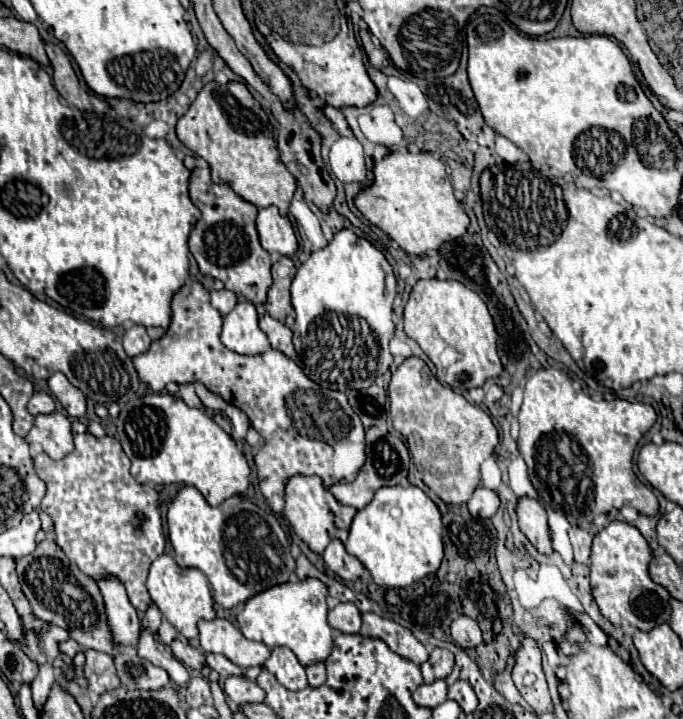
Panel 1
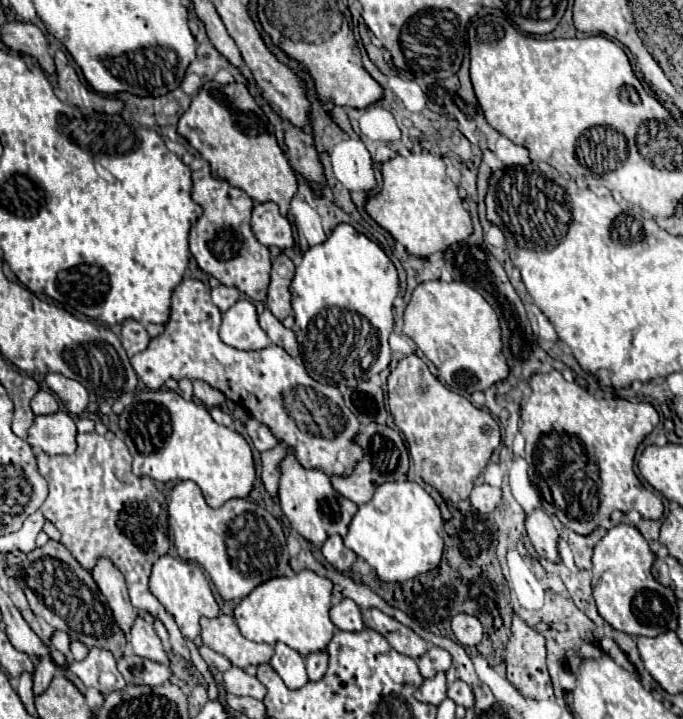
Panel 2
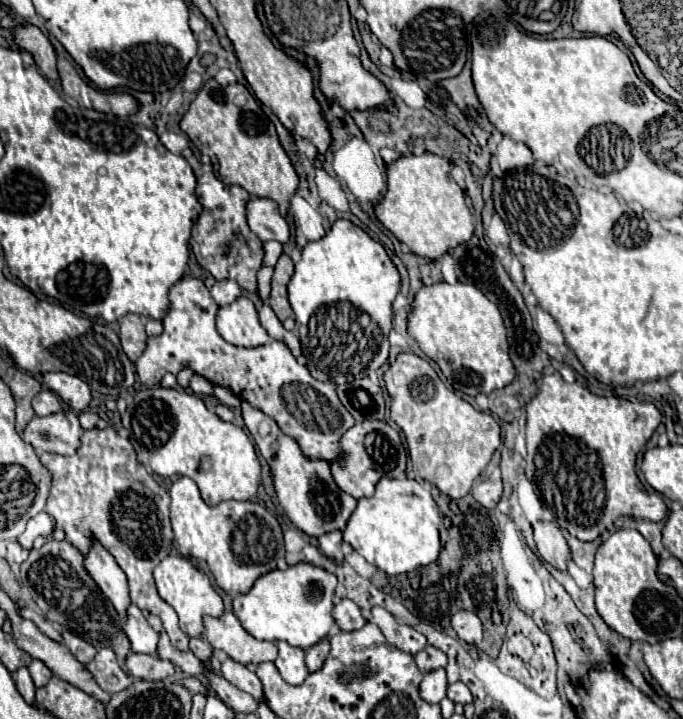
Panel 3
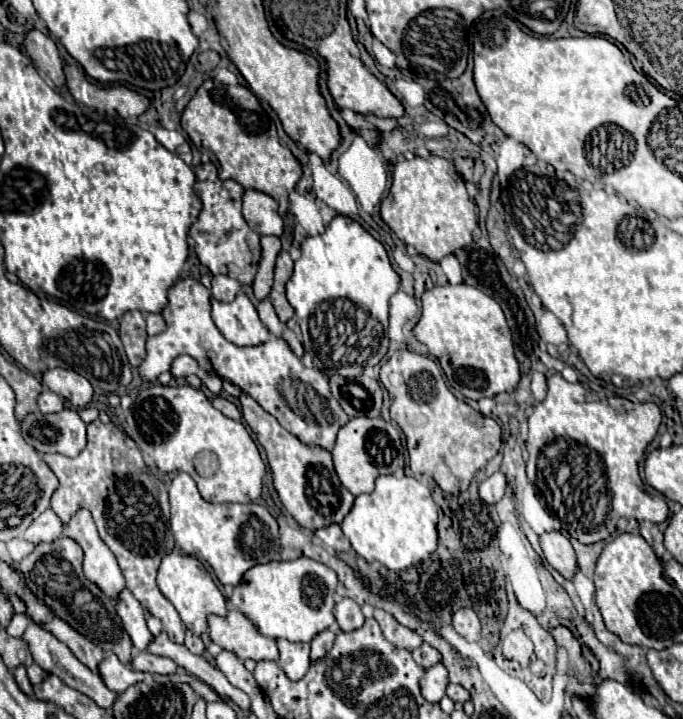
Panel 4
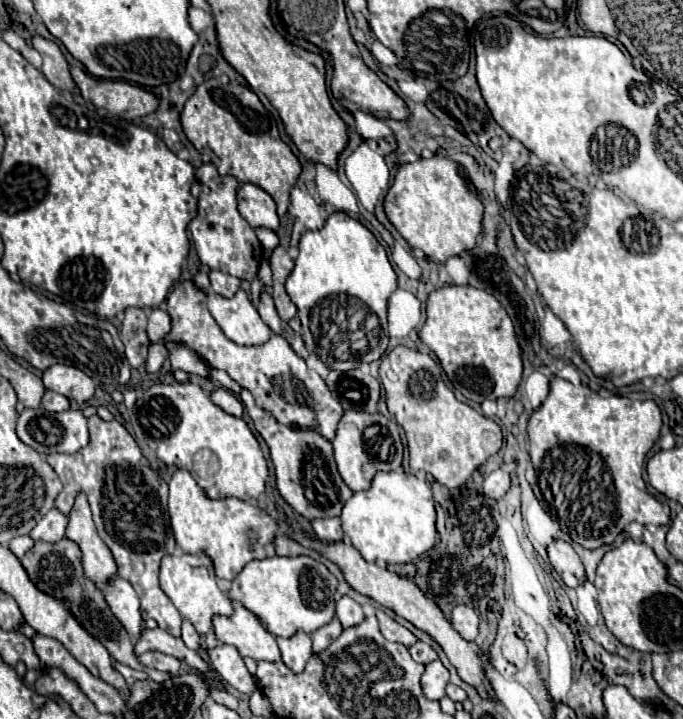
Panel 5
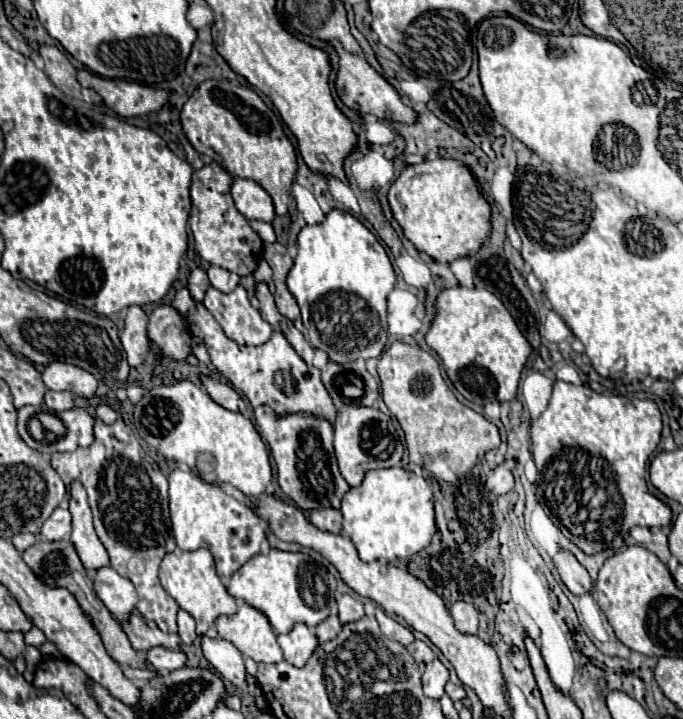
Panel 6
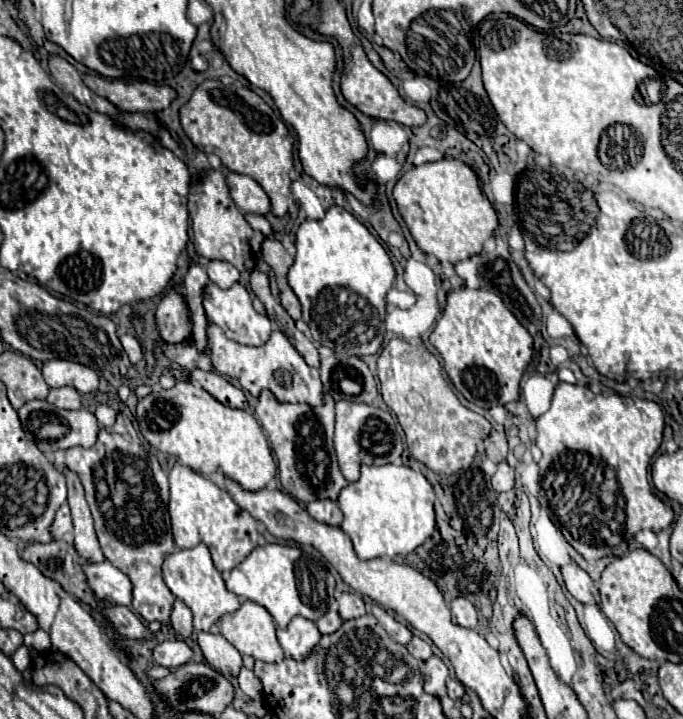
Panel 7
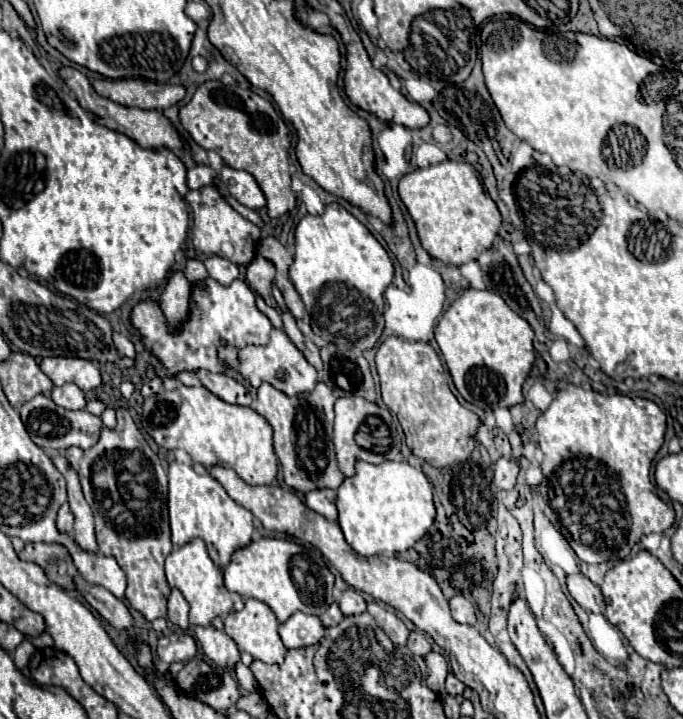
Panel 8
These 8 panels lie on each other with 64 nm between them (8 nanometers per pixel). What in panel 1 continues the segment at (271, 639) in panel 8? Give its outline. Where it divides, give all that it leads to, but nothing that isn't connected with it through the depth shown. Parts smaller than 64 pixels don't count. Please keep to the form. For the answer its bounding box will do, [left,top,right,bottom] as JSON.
[198,618,270,668]

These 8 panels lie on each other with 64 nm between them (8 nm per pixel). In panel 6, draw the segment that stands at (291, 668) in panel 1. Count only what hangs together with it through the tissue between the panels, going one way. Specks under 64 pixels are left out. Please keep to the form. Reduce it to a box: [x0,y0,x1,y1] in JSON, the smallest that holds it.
[278,622,318,666]

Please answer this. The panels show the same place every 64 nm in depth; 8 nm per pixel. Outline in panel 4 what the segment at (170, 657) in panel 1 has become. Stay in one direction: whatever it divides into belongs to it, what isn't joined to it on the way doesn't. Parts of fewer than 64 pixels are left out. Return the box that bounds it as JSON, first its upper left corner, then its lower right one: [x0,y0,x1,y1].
[116,588,152,650]

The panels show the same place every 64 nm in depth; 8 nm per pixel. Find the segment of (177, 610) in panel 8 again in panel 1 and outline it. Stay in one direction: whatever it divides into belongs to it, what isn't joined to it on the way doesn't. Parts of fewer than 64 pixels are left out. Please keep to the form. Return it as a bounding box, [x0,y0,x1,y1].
[204,652,244,678]

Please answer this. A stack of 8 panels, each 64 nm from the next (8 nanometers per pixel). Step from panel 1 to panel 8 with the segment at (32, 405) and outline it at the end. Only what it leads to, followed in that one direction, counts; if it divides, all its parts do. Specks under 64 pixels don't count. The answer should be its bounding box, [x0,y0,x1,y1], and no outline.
[52,384,86,410]

